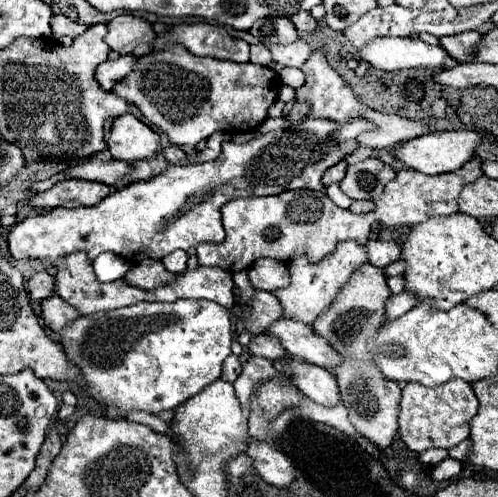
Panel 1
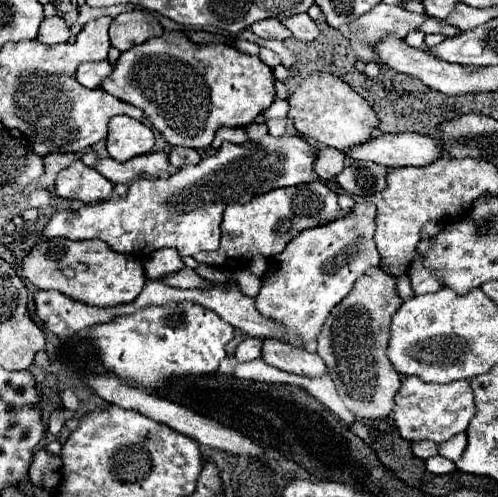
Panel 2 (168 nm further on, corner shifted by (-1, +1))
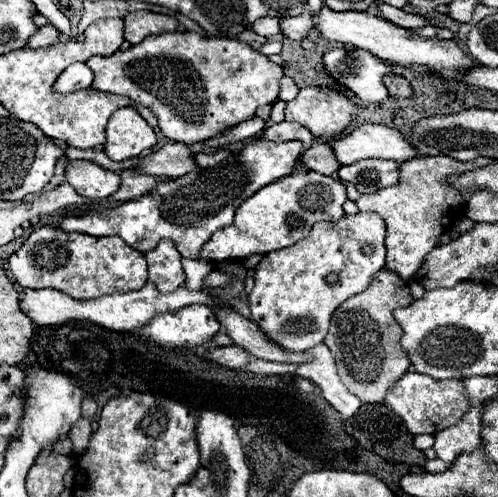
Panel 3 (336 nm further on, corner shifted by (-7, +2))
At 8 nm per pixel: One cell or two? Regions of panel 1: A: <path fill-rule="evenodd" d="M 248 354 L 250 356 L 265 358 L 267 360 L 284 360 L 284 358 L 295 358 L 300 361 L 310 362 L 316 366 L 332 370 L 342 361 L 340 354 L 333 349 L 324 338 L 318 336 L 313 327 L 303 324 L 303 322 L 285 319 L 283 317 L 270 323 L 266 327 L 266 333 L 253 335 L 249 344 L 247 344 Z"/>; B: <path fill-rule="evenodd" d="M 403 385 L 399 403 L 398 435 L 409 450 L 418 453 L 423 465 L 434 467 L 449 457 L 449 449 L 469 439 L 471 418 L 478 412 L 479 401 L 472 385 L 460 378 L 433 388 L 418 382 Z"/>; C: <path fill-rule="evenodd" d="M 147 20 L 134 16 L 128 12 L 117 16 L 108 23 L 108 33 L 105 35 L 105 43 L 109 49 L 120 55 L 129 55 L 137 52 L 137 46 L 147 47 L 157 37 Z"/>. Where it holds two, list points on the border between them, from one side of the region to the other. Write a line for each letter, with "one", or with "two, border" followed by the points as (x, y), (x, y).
A: two, border (265, 333), (270, 333), (280, 343), (286, 357)
B: two, border (447, 451), (443, 447), (430, 447), (418, 453)
C: one

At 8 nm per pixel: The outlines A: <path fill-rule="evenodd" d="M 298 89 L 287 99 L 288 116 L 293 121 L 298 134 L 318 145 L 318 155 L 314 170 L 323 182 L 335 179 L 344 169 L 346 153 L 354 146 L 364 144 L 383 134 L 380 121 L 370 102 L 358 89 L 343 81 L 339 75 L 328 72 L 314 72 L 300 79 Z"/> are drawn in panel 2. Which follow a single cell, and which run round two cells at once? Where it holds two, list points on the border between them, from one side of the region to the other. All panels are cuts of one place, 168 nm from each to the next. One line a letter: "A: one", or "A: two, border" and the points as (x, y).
A: two, border (319, 147), (327, 145), (346, 151)

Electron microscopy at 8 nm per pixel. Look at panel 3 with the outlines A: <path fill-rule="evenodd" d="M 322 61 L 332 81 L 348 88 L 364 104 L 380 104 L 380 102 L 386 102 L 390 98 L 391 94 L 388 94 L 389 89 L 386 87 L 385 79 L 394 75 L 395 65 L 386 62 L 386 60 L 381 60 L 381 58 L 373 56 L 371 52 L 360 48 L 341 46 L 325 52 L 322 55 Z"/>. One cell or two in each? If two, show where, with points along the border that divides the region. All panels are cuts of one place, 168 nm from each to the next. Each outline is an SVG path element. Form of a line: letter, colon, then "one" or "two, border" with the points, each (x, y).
A: one

